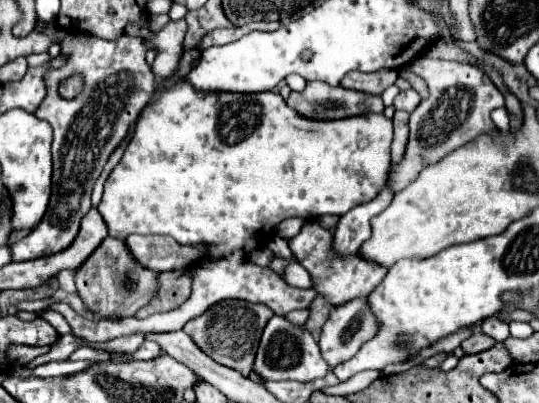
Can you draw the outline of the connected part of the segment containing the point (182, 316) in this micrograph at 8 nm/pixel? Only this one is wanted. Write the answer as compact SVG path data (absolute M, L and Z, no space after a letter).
M185 19L169 21L159 33L151 33L145 23L129 27L127 35L141 35L145 41L153 43L159 49L159 55L153 61L153 71L157 75L155 101L149 103L139 119L135 133L117 163L111 175L105 181L103 199L97 205L111 237L125 237L129 233L139 235L169 235L181 245L205 245L205 255L191 265L193 293L185 305L157 313L147 319L121 319L121 321L89 321L75 313L67 303L53 303L45 311L59 311L73 333L61 335L51 346L49 353L35 358L23 367L33 369L52 360L66 360L81 343L105 343L131 333L167 333L183 329L183 325L205 313L211 305L225 299L241 299L249 303L263 303L275 315L285 315L293 309L307 309L309 303L317 297L313 289L297 289L287 285L275 271L269 267L259 267L247 259L249 251L265 245L274 229L287 217L321 217L321 215L345 215L357 205L369 203L383 189L387 179L387 169L391 163L391 143L393 143L393 123L385 115L369 113L349 119L319 121L309 119L297 113L287 105L287 101L273 91L257 95L197 95L187 81L169 83L167 79L175 73L177 63L183 53L183 37L187 31Z

